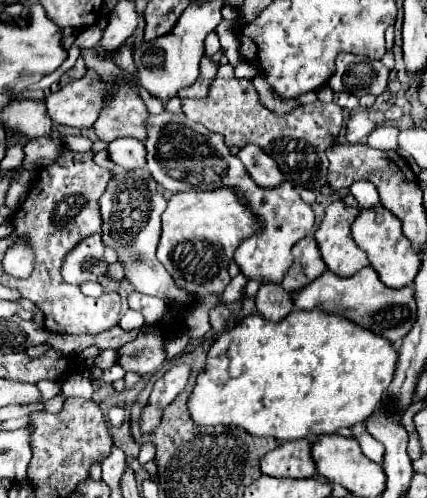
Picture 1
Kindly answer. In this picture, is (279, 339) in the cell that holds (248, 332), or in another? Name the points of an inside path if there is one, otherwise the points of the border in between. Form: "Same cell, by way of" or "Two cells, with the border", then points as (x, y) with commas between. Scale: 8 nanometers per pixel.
Same cell, by way of (264, 335)

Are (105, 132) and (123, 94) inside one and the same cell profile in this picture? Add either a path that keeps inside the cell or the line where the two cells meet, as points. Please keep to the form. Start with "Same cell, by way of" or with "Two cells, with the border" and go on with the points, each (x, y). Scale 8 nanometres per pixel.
Same cell, by way of (114, 113)

